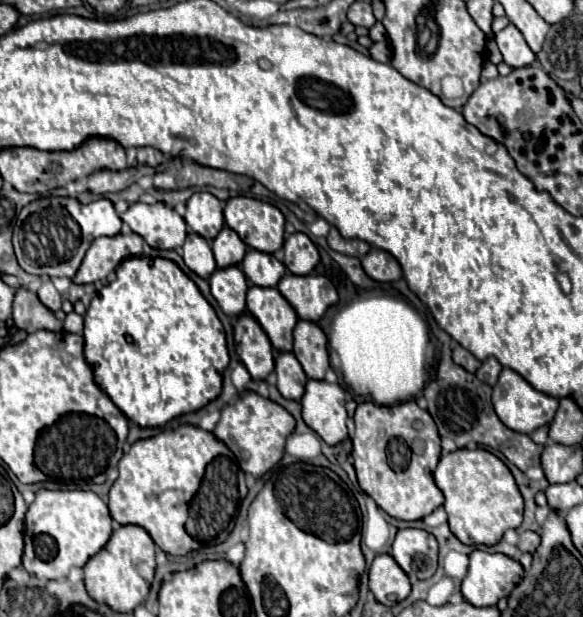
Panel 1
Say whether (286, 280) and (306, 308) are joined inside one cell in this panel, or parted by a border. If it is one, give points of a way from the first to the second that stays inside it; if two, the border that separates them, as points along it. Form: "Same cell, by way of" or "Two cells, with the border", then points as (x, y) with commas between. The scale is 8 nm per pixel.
Same cell, by way of (298, 291)

